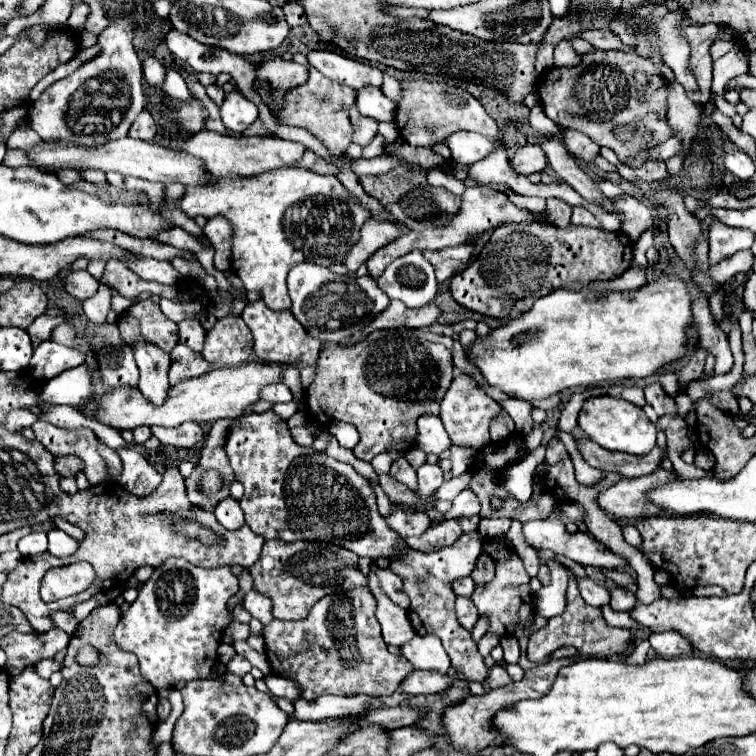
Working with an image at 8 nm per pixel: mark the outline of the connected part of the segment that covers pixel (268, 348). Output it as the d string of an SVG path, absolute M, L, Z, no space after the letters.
M257 300L257 302L247 302L241 318L245 320L245 324L253 334L253 350L259 360L273 364L291 364L291 366L311 366L317 362L321 342L307 334L307 330L299 324L299 320L295 320L291 310L275 312L269 310L263 304L263 300Z

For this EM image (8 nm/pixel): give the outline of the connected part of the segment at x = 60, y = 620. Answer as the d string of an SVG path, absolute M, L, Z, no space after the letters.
M61 611L52 614L52 621L57 627L67 632L70 636L76 630L80 622L75 618L71 618L66 612Z

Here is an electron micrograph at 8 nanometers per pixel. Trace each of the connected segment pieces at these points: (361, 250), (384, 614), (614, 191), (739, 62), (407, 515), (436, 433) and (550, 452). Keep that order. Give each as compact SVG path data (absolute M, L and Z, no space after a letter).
M367 220L367 224L363 224L361 232L359 232L359 240L355 242L355 246L351 248L351 252L347 254L347 260L343 262L347 266L349 272L357 272L357 268L373 254L377 252L381 246L393 242L395 238L401 236L401 230L395 222L387 222L387 220Z
M369 574L369 590L377 598L377 620L383 628L383 638L391 646L403 646L415 636L413 626L409 624L407 610L395 606L379 588L377 576Z
M610 181L596 183L596 187L602 194L609 198L614 198L615 196L625 194L625 192L618 185L615 185Z
M735 44L735 46L723 58L719 58L717 62L713 62L713 86L711 86L711 98L715 100L719 112L723 112L729 118L735 118L737 110L733 104L729 104L723 98L725 92L725 84L737 76L747 72L747 54L743 52L743 46Z
M391 504L391 514L385 520L403 538L421 536L429 528L429 524L431 524L431 520L429 520L427 514L421 514L421 512L405 512L397 504Z
M421 416L417 420L417 446L423 450L423 452L433 452L433 454L441 454L445 450L451 448L451 440L441 424L441 418L437 416Z
M551 438L547 444L547 464L557 464L561 458L567 456L567 450L559 438Z

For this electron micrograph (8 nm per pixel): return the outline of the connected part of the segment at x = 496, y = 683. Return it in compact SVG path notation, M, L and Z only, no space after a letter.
M493 666L493 668L489 670L489 676L487 676L485 682L487 682L489 688L501 688L501 686L509 684L511 678L509 678L509 674L505 672L505 668L501 668L501 666Z

